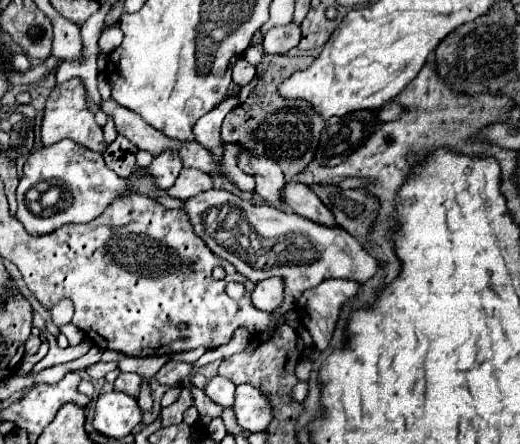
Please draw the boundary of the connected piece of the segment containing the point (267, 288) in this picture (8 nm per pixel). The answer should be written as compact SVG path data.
M268 278L256 284L256 290L252 292L252 302L256 308L264 312L274 312L284 300L284 280L280 278Z

